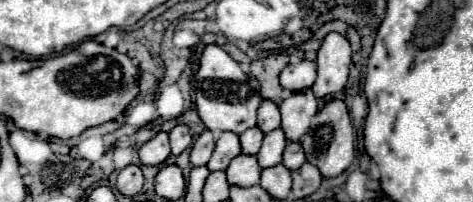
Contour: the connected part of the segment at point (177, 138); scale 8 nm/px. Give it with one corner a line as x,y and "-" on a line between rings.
177,124
171,132
169,132
169,140
171,140
171,154
181,154
191,142
193,142
193,134
191,128
187,124

